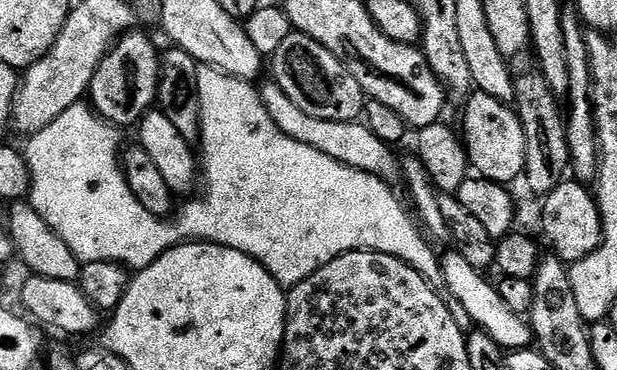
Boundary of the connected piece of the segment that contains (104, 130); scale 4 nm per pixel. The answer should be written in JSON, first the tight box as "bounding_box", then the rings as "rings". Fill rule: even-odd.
{"bounding_box":[24,67,472,331],"rings":[[[209,67],[199,68],[198,102],[200,103],[200,111],[202,112],[200,181],[201,184],[206,184],[206,190],[203,191],[202,197],[195,196],[193,199],[190,199],[195,199],[195,201],[190,201],[187,205],[179,204],[176,212],[169,219],[152,215],[148,211],[144,211],[144,207],[140,207],[140,203],[136,203],[136,195],[132,195],[132,191],[128,191],[128,183],[122,174],[120,150],[123,148],[124,140],[122,141],[121,135],[118,134],[121,132],[115,126],[103,121],[94,112],[93,108],[86,103],[79,103],[68,107],[68,111],[64,111],[64,115],[60,115],[60,119],[54,120],[53,123],[48,123],[48,127],[44,127],[44,131],[33,134],[27,140],[30,142],[24,145],[26,166],[30,172],[30,196],[28,198],[30,204],[38,212],[40,219],[44,219],[44,223],[48,223],[48,227],[52,227],[52,231],[56,231],[56,235],[60,235],[60,239],[64,239],[64,243],[68,243],[68,247],[72,247],[72,251],[77,255],[79,262],[117,261],[125,265],[127,270],[130,271],[147,269],[157,257],[164,255],[167,249],[173,249],[176,245],[191,241],[209,241],[212,245],[232,247],[236,251],[248,255],[254,261],[260,262],[272,275],[272,279],[278,281],[279,285],[293,287],[301,283],[304,279],[308,279],[308,275],[312,275],[320,267],[332,263],[332,259],[336,259],[345,253],[357,253],[359,251],[383,253],[389,257],[400,259],[408,267],[415,269],[430,284],[432,291],[436,291],[436,295],[440,295],[444,307],[448,307],[448,311],[452,311],[452,319],[456,319],[456,327],[460,327],[464,331],[469,330],[472,325],[470,316],[468,315],[468,311],[464,311],[464,306],[454,298],[452,291],[448,291],[448,287],[444,283],[442,262],[439,254],[437,252],[434,254],[433,247],[422,238],[421,231],[414,226],[413,219],[406,214],[405,207],[398,202],[397,195],[390,190],[391,186],[383,181],[381,177],[377,177],[371,173],[365,173],[364,171],[356,171],[344,163],[336,163],[336,159],[328,159],[328,155],[320,155],[320,151],[316,151],[316,147],[304,147],[304,143],[296,143],[296,139],[284,135],[284,131],[280,131],[280,127],[276,127],[276,123],[272,123],[272,115],[268,115],[268,111],[264,107],[261,92],[257,88],[254,88],[255,86],[251,82],[230,77],[227,73],[222,73],[218,69]]]}

